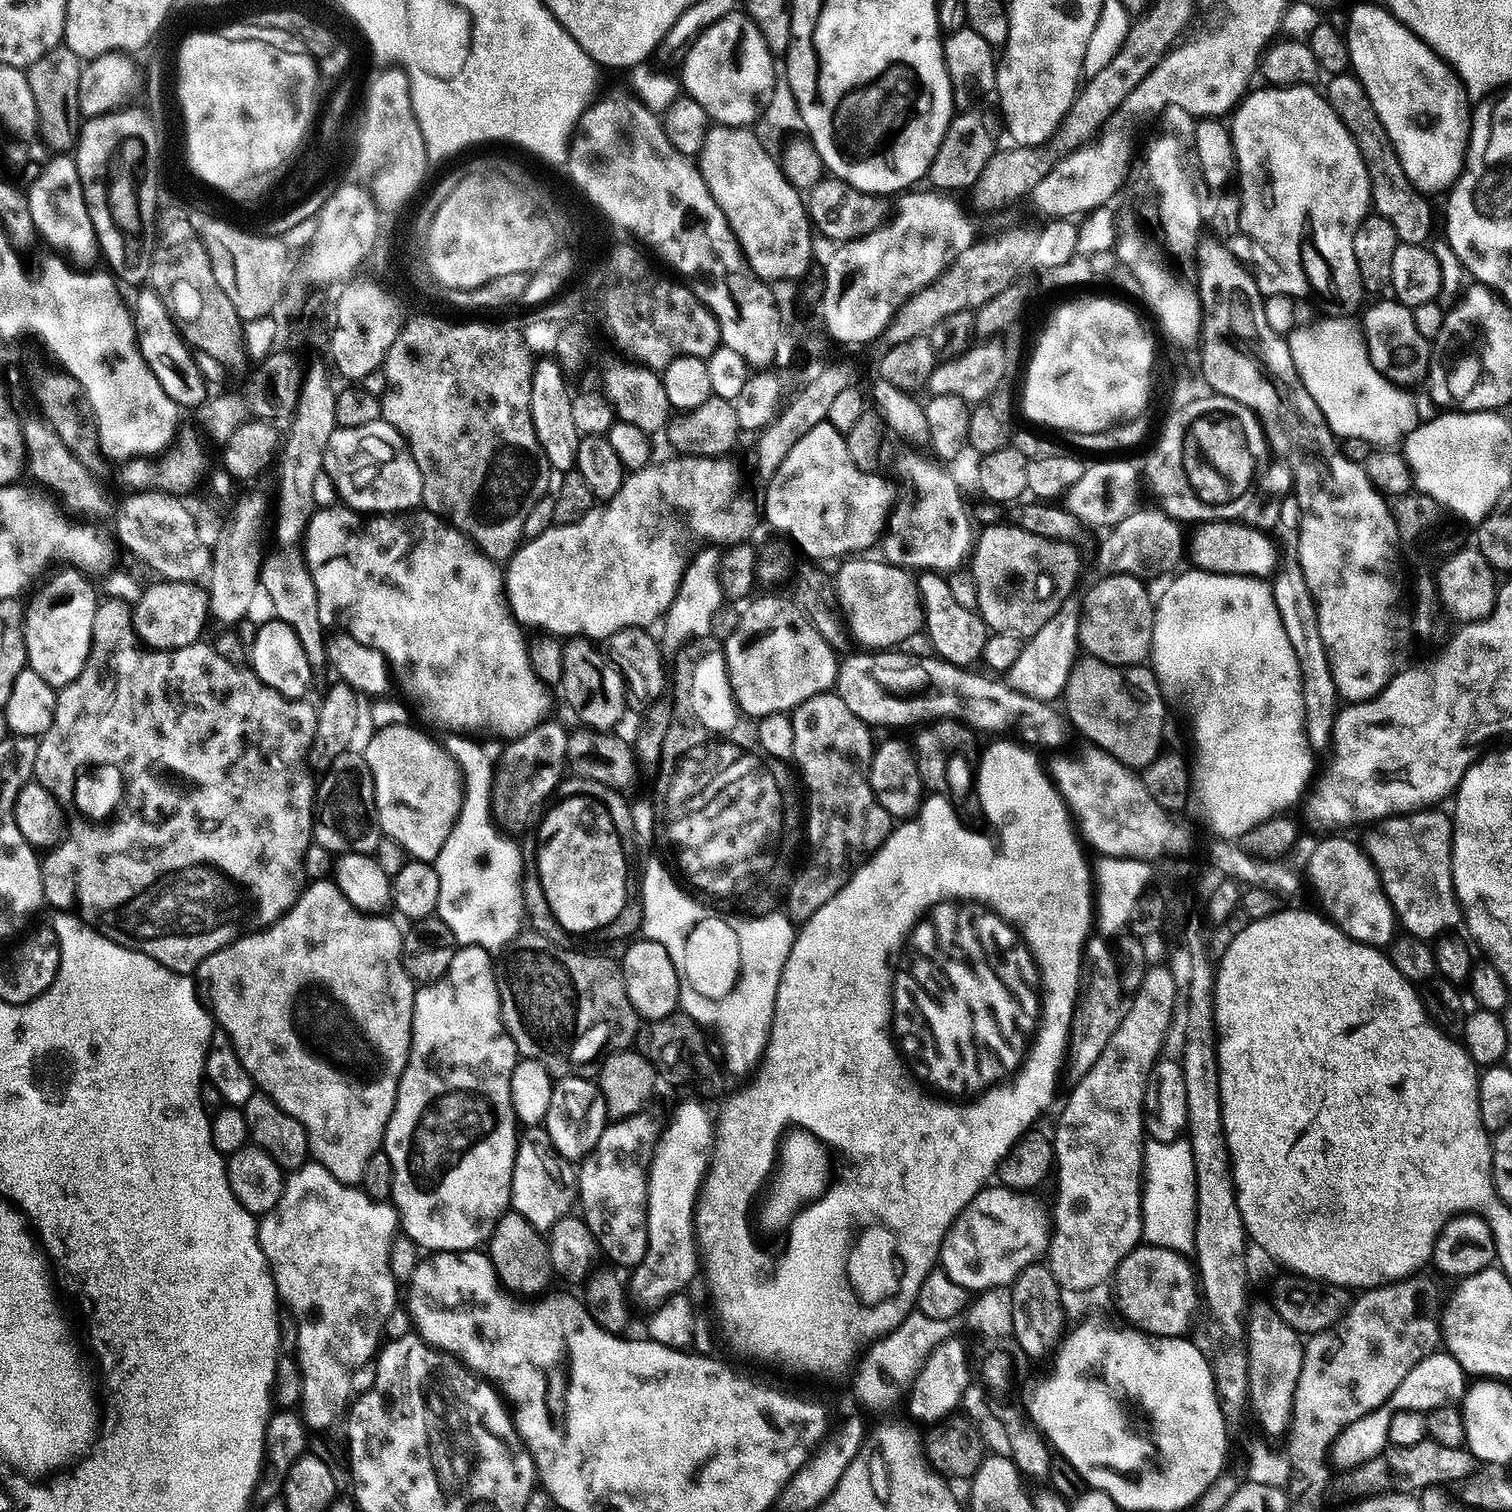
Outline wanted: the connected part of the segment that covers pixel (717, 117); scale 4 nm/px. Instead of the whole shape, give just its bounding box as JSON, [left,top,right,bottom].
[678,11,778,128]

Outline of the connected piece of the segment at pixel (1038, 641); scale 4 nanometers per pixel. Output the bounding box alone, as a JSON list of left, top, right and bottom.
[1006,594,1083,702]

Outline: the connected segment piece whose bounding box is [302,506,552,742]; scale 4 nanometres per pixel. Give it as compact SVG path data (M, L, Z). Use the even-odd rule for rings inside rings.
M339 506L340 508L317 507L312 520L308 524L308 531L304 537L304 559L308 561L308 569L314 578L314 586L318 594L318 614L320 620L326 626L339 618L348 635L353 636L358 642L368 644L374 650L384 656L390 665L391 671L400 679L406 695L412 699L414 707L420 711L420 716L428 720L433 716L440 728L449 728L452 732L489 732L497 736L503 742L511 742L524 736L530 730L534 730L539 724L545 723L548 707L552 700L548 697L549 685L537 678L530 666L528 657L528 640L523 636L521 625L511 608L505 606L506 593L504 591L504 577L497 561L489 560L464 533L451 524L443 521L440 517L427 510L412 510L407 514L361 514L355 508ZM439 668L452 668L448 677L441 684L436 684L436 671Z

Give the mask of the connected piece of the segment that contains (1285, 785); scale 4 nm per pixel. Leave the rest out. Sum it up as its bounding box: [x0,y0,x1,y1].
[1150,570,1314,842]

